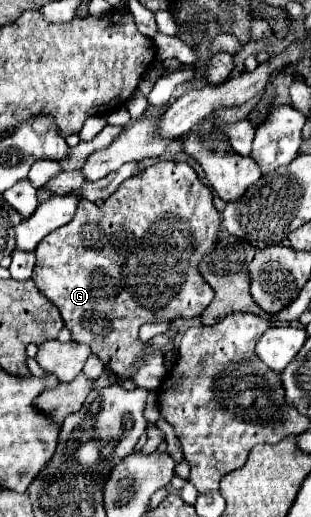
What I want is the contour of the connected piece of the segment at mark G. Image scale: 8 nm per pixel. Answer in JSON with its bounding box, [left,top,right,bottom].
[33,161,221,375]

